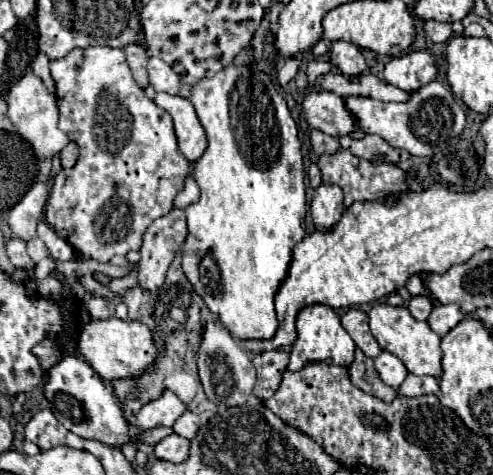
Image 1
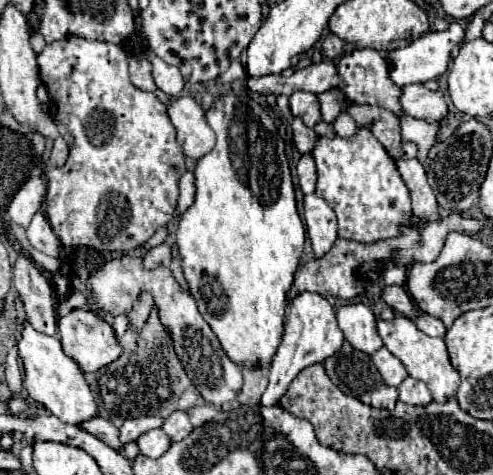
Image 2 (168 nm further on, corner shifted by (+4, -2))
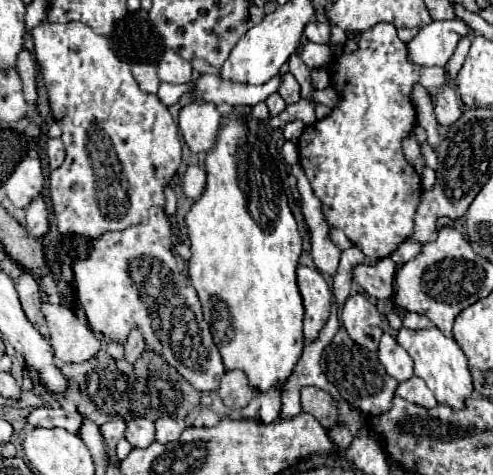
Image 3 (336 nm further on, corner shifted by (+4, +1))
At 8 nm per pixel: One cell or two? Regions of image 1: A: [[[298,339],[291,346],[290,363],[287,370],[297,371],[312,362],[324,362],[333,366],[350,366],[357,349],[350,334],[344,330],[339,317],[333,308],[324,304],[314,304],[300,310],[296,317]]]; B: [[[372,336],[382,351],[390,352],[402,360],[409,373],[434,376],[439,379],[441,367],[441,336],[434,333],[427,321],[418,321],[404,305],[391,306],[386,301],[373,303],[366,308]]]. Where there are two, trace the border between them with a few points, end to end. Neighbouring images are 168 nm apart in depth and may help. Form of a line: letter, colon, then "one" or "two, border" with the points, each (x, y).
A: one
B: one

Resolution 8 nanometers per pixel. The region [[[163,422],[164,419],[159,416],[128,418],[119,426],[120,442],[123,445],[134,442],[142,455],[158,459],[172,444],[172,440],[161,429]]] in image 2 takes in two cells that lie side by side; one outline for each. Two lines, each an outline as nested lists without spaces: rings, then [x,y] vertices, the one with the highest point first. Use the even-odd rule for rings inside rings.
[[[143,416],[141,418],[128,418],[119,426],[119,439],[121,444],[136,443],[136,439],[147,430],[161,428],[164,422],[159,416]]]
[[[161,428],[147,430],[136,439],[136,443],[141,454],[147,458],[158,459],[168,451],[172,440],[168,438]]]

